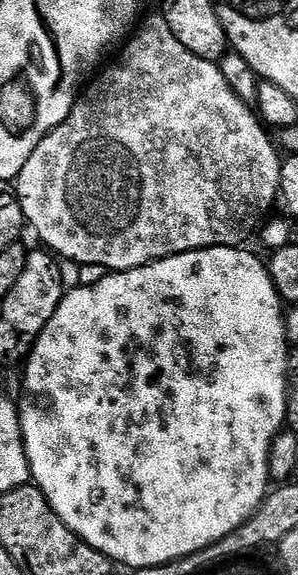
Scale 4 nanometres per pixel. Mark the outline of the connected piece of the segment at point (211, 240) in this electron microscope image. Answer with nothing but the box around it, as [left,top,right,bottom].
[16,22,282,273]

